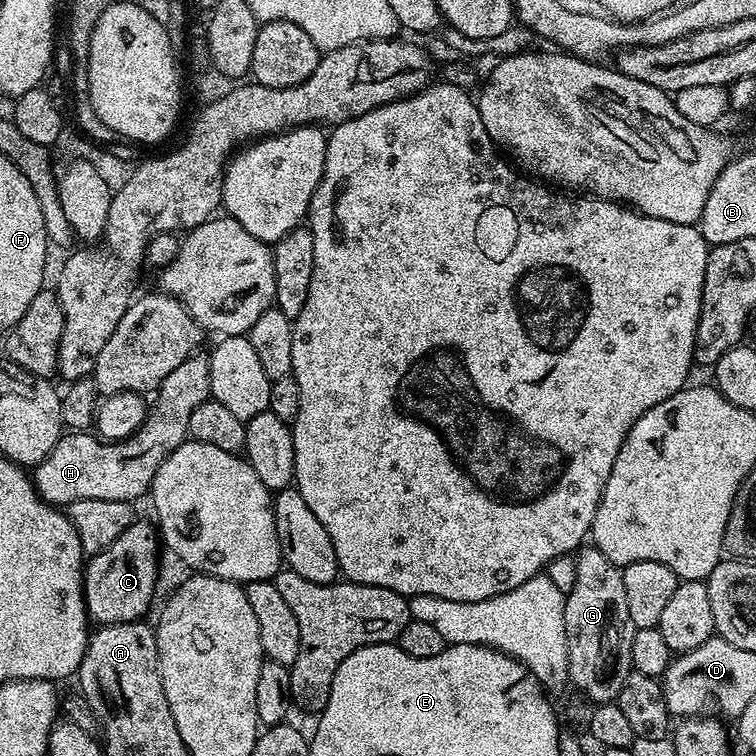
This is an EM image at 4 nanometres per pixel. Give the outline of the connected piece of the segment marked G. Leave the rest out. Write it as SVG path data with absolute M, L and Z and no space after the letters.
M588 546L576 556L578 579L574 590L566 593L564 613L566 614L566 638L568 639L568 679L575 691L583 692L593 704L611 704L617 699L631 674L630 646L634 643L636 627L630 622L630 609L626 603L626 586L622 586L622 571L606 554L594 546Z

